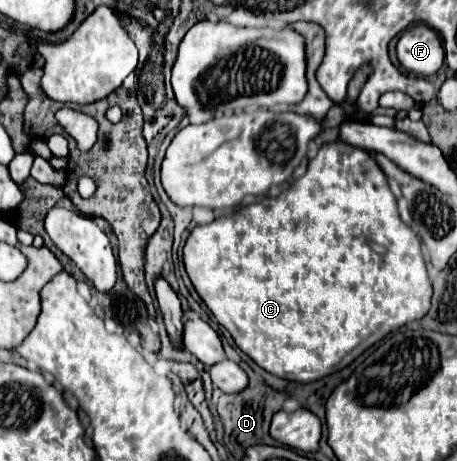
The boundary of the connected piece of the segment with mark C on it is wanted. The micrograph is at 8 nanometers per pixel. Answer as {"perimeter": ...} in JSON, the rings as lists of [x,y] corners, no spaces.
{"perimeter":[[[341,140],[323,144],[319,148],[317,156],[309,162],[305,176],[295,180],[293,186],[287,192],[283,192],[281,196],[263,198],[261,202],[249,204],[231,216],[219,216],[211,224],[195,226],[183,248],[183,262],[185,262],[185,270],[191,278],[197,294],[207,304],[207,308],[213,312],[215,320],[229,330],[235,344],[249,358],[253,358],[255,364],[259,364],[263,370],[271,372],[273,376],[287,378],[293,382],[315,382],[337,370],[343,370],[357,356],[361,356],[369,346],[379,342],[385,334],[389,334],[395,328],[401,328],[407,322],[423,318],[427,314],[427,310],[431,308],[433,288],[431,288],[431,280],[427,276],[425,260],[421,254],[421,240],[399,218],[395,196],[389,190],[387,178],[385,178],[383,170],[379,168],[379,164],[369,156],[367,150],[355,148],[351,144],[341,144]]]}

